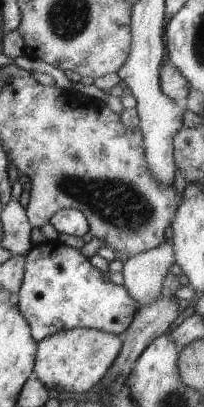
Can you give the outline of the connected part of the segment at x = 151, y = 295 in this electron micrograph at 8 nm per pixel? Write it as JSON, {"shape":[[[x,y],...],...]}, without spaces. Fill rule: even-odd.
{"shape":[[[171,239],[123,261],[122,285],[136,302],[135,312],[159,299],[162,282],[175,262]]]}

